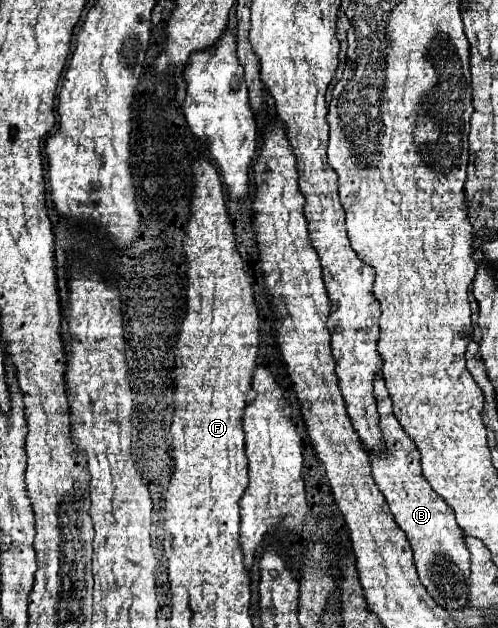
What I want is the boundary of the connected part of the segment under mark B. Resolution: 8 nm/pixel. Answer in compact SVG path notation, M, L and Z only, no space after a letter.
M378 376L374 382L374 396L380 412L380 428L388 446L388 456L370 454L372 474L390 504L398 526L406 532L408 542L414 550L414 564L420 581L428 593L442 608L460 610L468 600L468 578L470 578L470 552L464 546L464 530L454 518L454 510L432 490L428 480L420 472L420 452L404 428L392 414L392 400L384 386L384 378Z

